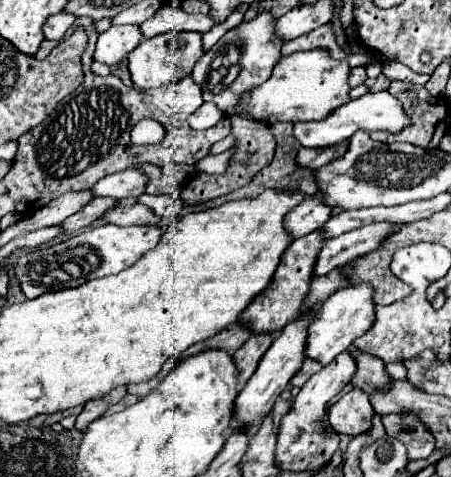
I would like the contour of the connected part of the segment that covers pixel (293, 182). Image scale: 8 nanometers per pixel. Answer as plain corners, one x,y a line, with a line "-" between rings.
277,122
277,124
273,124
271,128
273,128
275,140
277,140
277,152
275,152
275,158
271,160
271,164
269,164
263,172
259,172
247,186
243,186
243,188
239,188
239,190
235,190
235,192
231,192
231,194
227,194
227,196
221,196
221,198
213,200
213,202
207,202
207,204
201,204
201,206
193,206
193,208
189,208
189,210
201,210
201,208
205,210
205,208
211,208
211,206
219,206
219,204
223,204
223,202
229,202
229,200
253,198
253,196
259,196
265,188
275,188
275,190
299,188
299,190
305,192
307,196
313,196
313,194
317,192
317,186
315,186
315,170
303,168
303,166
299,166
299,164
295,162
295,156
297,156
297,152
299,152
299,142
295,140
295,136
293,136
293,132
291,132
291,124
287,124
287,122

